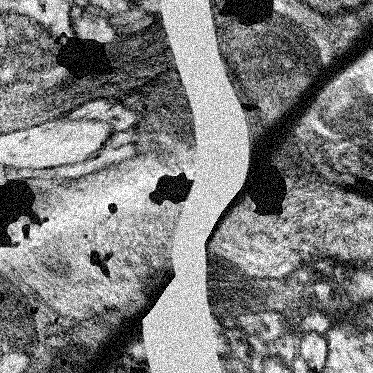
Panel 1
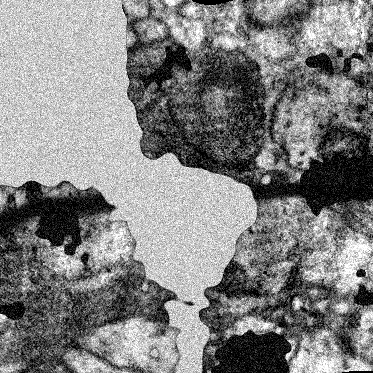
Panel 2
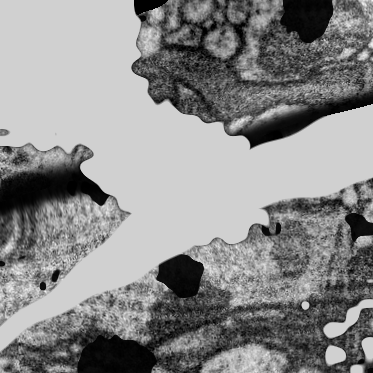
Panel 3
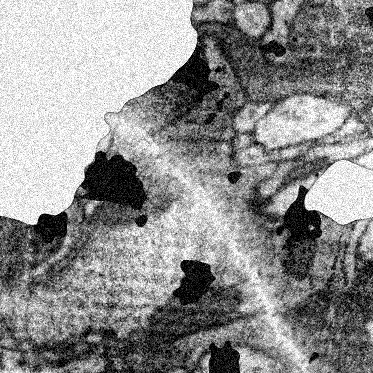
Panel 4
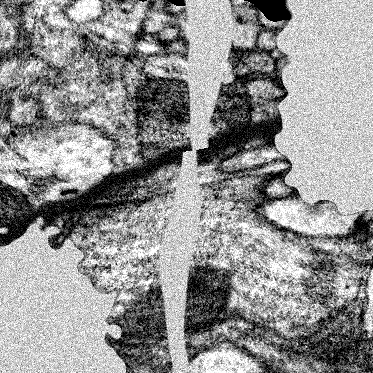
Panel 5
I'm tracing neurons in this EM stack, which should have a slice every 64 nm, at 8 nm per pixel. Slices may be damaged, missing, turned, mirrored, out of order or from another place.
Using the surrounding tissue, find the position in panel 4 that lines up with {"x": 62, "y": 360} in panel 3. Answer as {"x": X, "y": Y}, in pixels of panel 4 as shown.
{"x": 69, "y": 353}

